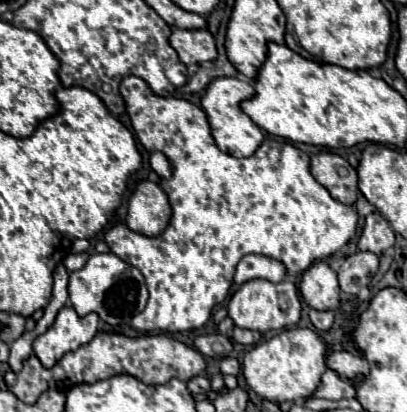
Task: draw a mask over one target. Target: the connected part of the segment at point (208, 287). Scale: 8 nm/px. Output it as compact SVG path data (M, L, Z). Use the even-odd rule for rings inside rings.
M127 76L121 80L121 96L127 102L131 126L139 142L147 150L163 152L173 164L173 176L161 180L161 188L167 192L173 216L165 234L147 238L131 232L125 224L115 224L105 232L105 242L113 254L141 270L149 288L149 300L141 314L131 320L131 328L149 334L173 334L199 330L211 316L217 304L223 304L233 286L233 274L239 260L247 254L261 254L279 260L287 276L303 274L313 262L341 250L357 232L357 212L351 206L337 202L309 172L309 156L289 142L267 138L259 150L249 158L235 158L217 148L207 114L179 98L155 96L149 86L137 78ZM173 242L177 248L165 250L165 244Z

